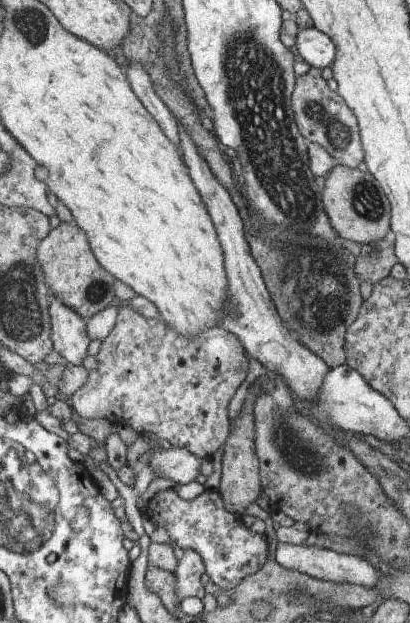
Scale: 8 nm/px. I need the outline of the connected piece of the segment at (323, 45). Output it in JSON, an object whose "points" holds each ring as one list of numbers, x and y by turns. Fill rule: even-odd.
{"points":[[317,27,299,29,296,36,296,46,300,60,305,60,313,68,320,71,331,66,336,60,336,45,324,31]]}

